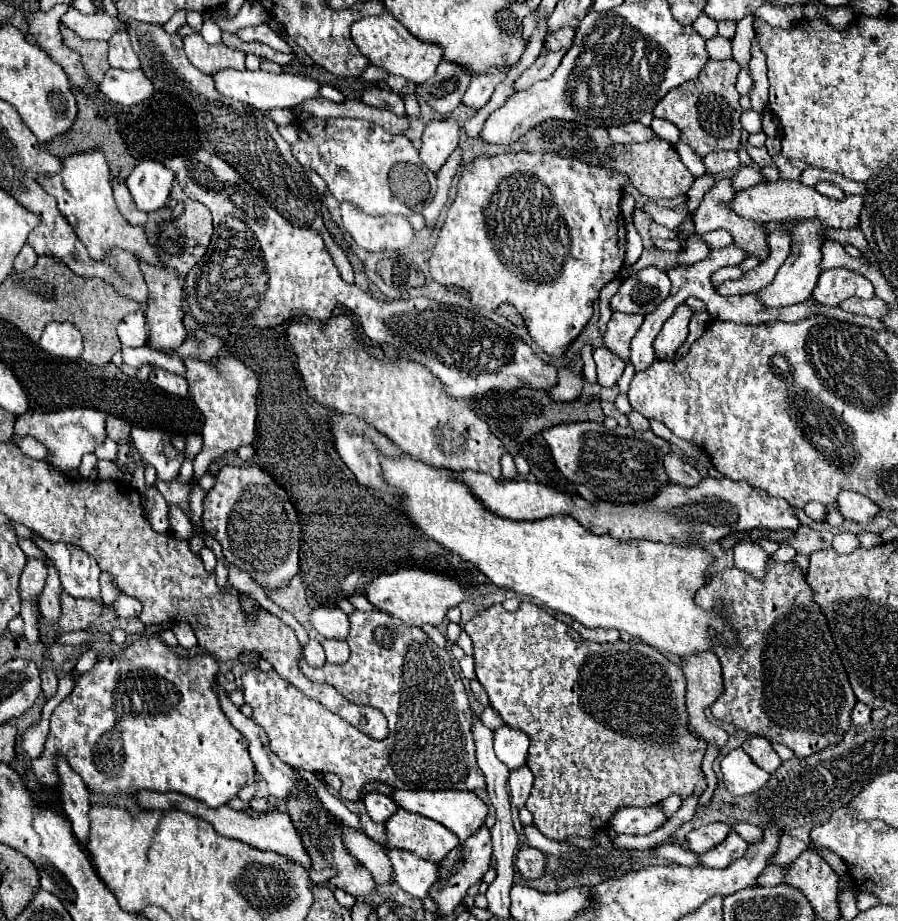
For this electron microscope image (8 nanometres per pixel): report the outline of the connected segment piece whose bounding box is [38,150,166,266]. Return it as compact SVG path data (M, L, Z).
M102 150L72 154L72 156L64 158L62 172L54 174L54 176L38 176L38 184L56 198L60 214L74 228L76 236L80 238L80 242L84 242L84 246L88 248L88 252L94 260L104 260L110 248L124 248L138 262L166 266L164 262L160 262L160 258L148 244L144 226L132 226L130 222L124 222L124 218L120 218L120 212L116 210L116 204L112 198L110 170L108 170Z

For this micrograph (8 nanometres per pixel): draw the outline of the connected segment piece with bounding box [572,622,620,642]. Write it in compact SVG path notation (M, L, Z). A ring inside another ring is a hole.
M574 622L572 628L576 632L580 632L586 640L594 640L594 642L616 642L620 638L618 630L604 630L604 628L586 628L580 622Z

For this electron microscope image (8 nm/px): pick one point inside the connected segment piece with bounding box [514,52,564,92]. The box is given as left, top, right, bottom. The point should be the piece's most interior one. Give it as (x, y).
(545, 64)

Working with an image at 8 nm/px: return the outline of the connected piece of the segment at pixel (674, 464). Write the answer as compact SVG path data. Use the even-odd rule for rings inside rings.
M672 452L666 454L666 458L664 458L664 470L666 470L670 482L676 482L680 486L694 486L702 478L700 472L692 464L688 464L686 458L676 456Z

